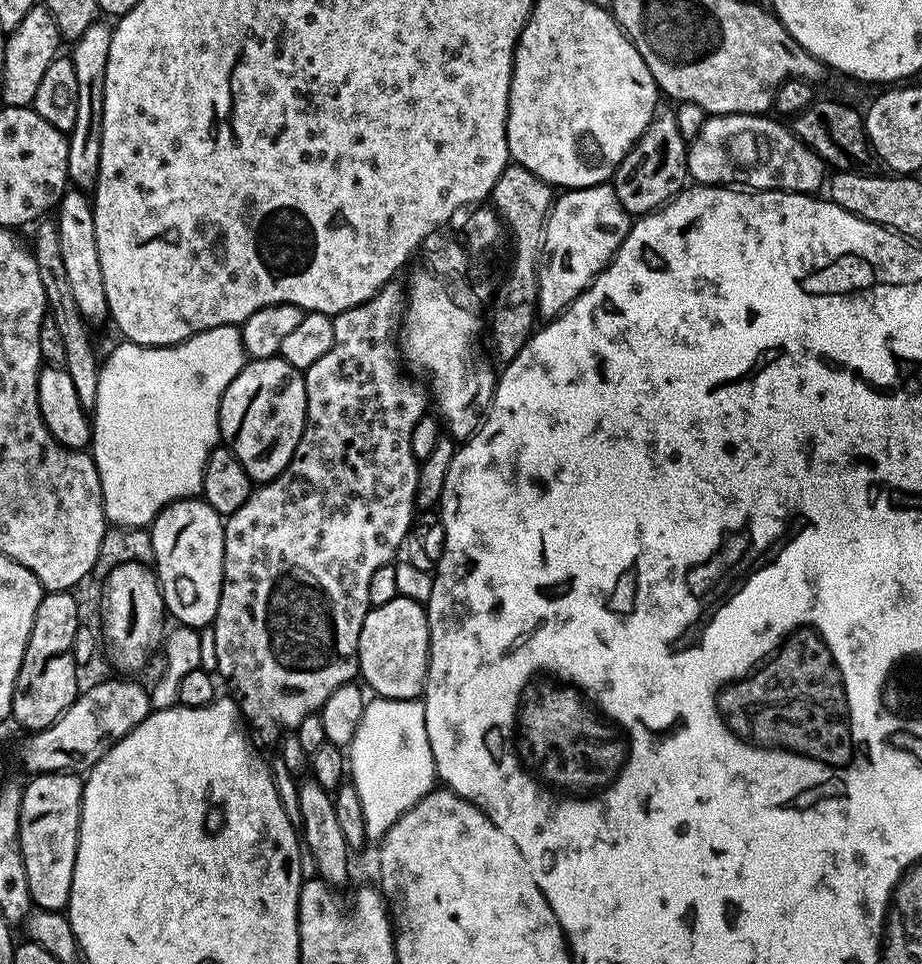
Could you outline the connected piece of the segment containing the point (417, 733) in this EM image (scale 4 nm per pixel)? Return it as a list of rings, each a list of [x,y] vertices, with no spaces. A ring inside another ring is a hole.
[[[369,699],[362,722],[358,722],[358,734],[354,734],[350,745],[350,783],[358,790],[358,798],[362,798],[367,839],[379,841],[406,810],[433,791],[437,780],[434,754],[426,734],[423,699]]]

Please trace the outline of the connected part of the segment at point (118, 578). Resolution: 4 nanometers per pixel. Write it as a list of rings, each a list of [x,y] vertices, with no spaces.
[[[126,562],[122,566],[114,566],[114,570],[110,570],[110,574],[102,582],[102,588],[104,588],[104,636],[102,632],[103,651],[106,653],[107,659],[110,661],[113,669],[118,670],[118,668],[121,668],[121,670],[124,671],[121,673],[136,674],[132,672],[138,671],[139,668],[155,654],[155,652],[157,655],[158,649],[162,644],[162,637],[166,632],[166,625],[164,626],[164,620],[166,621],[166,609],[164,607],[164,595],[160,589],[160,581],[156,579],[156,573],[151,567],[149,567],[149,565],[139,564],[138,562]]]

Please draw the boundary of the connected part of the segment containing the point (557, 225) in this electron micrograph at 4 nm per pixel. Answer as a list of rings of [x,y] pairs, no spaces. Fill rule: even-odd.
[[[611,183],[595,184],[589,188],[574,188],[555,197],[552,210],[548,214],[548,222],[544,225],[544,243],[542,259],[538,264],[538,298],[536,306],[539,315],[551,318],[560,315],[583,292],[588,291],[589,284],[596,275],[612,260],[612,256],[622,246],[630,227],[628,211],[618,202],[618,194],[612,189]]]

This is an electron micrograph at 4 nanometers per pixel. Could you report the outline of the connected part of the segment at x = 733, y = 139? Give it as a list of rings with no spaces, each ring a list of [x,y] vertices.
[[[761,114],[759,116],[713,116],[709,115],[707,122],[702,126],[702,130],[698,130],[696,137],[688,144],[688,175],[697,185],[714,184],[717,186],[739,186],[744,190],[775,190],[777,192],[802,192],[805,194],[816,194],[821,191],[822,185],[826,180],[826,165],[818,154],[814,154],[814,150],[810,150],[797,138],[795,131],[791,127],[788,128],[779,119],[771,120],[771,115]]]

